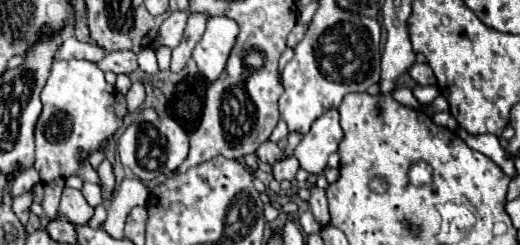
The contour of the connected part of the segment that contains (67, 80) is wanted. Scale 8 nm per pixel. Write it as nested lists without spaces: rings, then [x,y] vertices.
[[[62,60],[52,64],[50,78],[42,88],[42,114],[36,122],[36,162],[34,170],[40,174],[40,182],[48,184],[56,178],[78,176],[84,182],[100,184],[98,172],[92,164],[80,156],[80,152],[92,154],[100,150],[104,140],[110,140],[114,132],[122,126],[116,116],[114,98],[116,90],[104,80],[96,62],[90,60]]]

